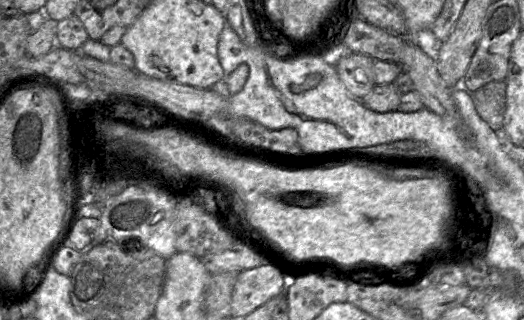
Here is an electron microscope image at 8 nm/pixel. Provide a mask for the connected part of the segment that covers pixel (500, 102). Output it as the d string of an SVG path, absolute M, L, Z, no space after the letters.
M492 81L472 93L478 115L494 131L503 130L504 113L506 110L506 82Z

